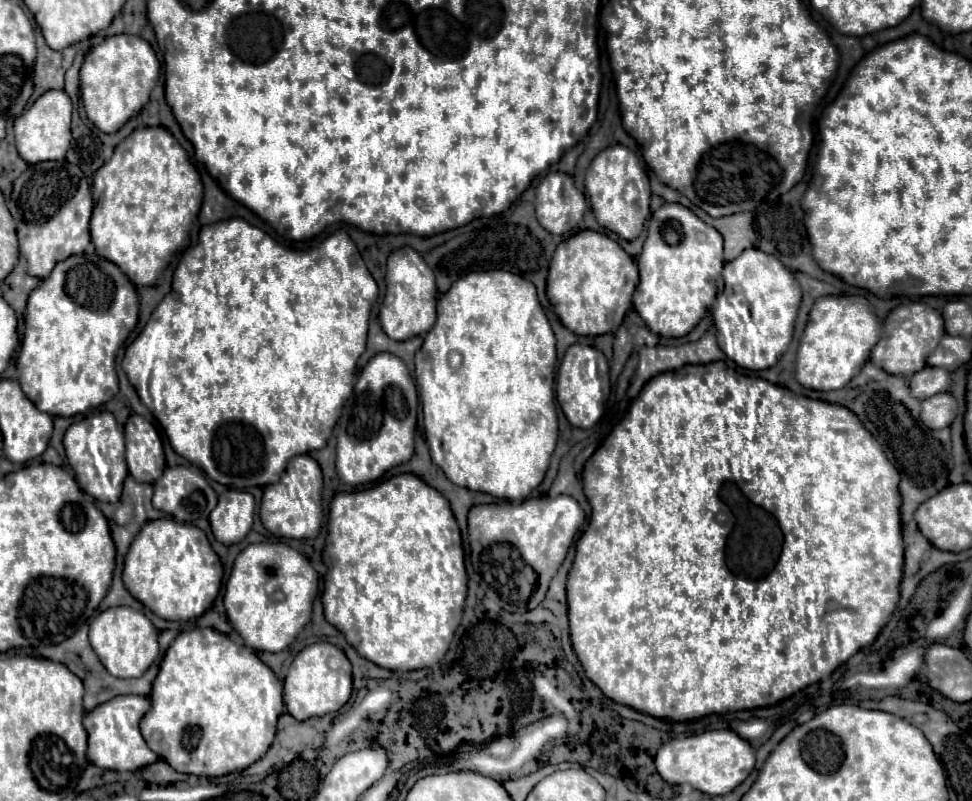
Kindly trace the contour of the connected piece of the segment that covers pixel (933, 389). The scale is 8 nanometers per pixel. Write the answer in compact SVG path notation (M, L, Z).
M925 367L911 377L911 395L917 399L927 399L929 395L949 391L951 377L947 369Z

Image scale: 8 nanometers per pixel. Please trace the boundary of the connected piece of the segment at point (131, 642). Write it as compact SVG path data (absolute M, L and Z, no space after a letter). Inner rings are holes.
M109 607L101 611L91 623L89 643L103 667L113 677L141 677L159 655L157 635L159 631L141 611L135 611L131 607Z

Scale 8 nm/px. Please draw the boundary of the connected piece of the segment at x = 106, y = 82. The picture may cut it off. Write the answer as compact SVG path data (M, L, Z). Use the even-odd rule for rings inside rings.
M113 35L93 47L81 67L81 101L87 119L103 133L119 131L147 103L159 79L159 61L151 45L137 35Z

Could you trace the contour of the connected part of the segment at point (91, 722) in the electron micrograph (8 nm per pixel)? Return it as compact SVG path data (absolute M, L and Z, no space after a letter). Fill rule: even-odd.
M119 695L111 701L95 707L83 719L87 731L87 757L93 765L113 771L137 771L157 761L157 755L149 751L139 731L139 721L149 711L149 699L139 695Z

